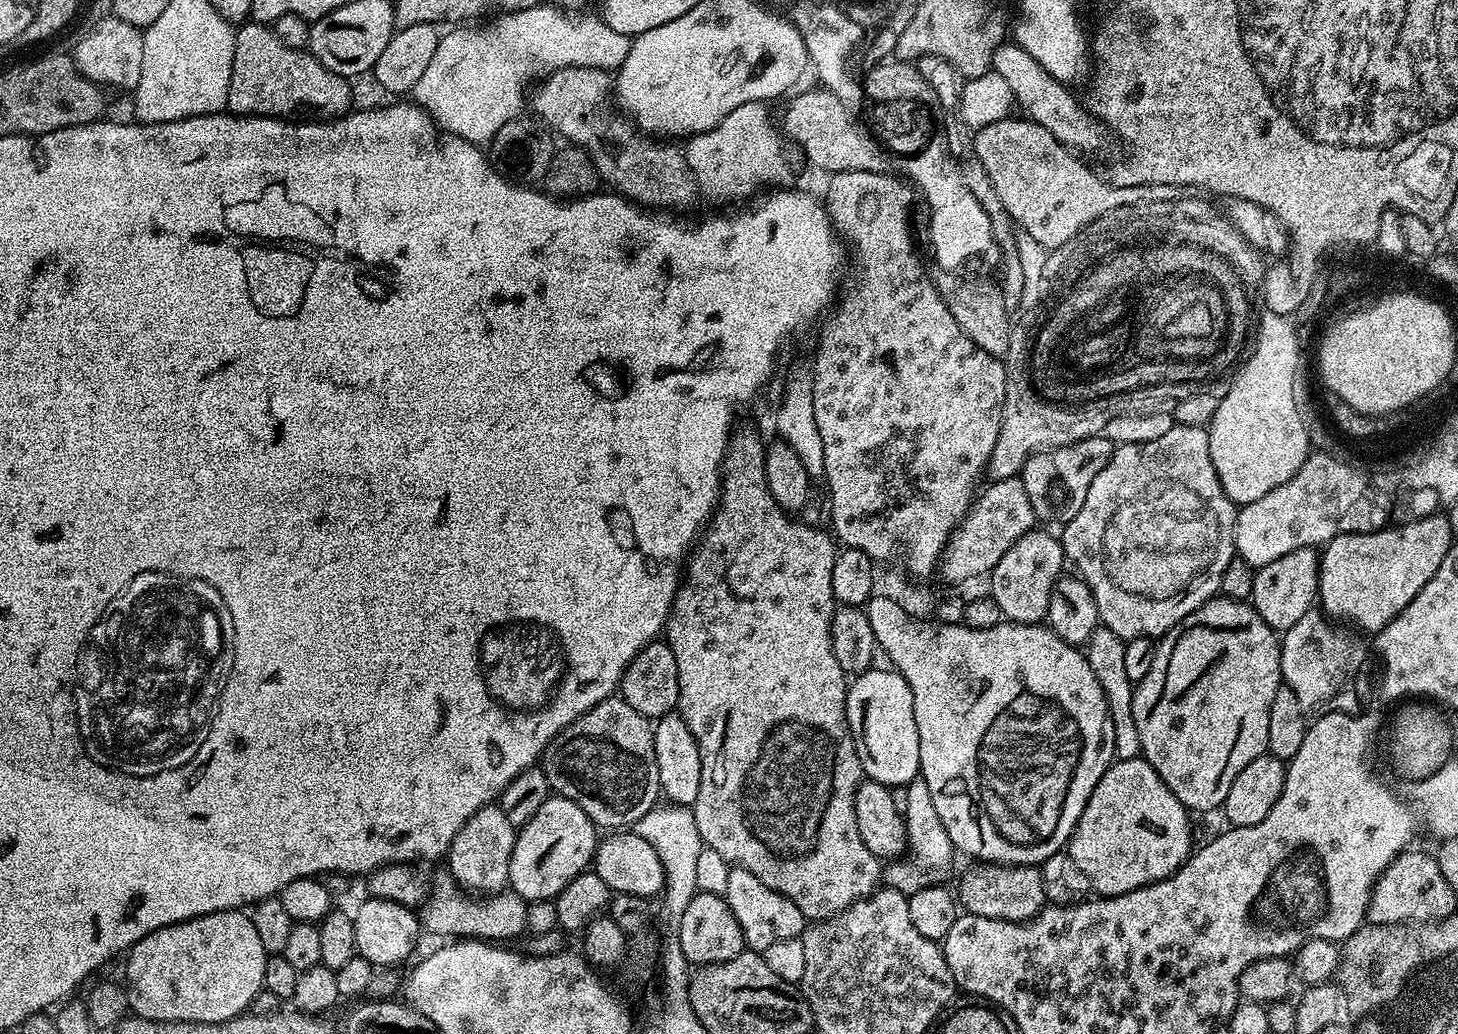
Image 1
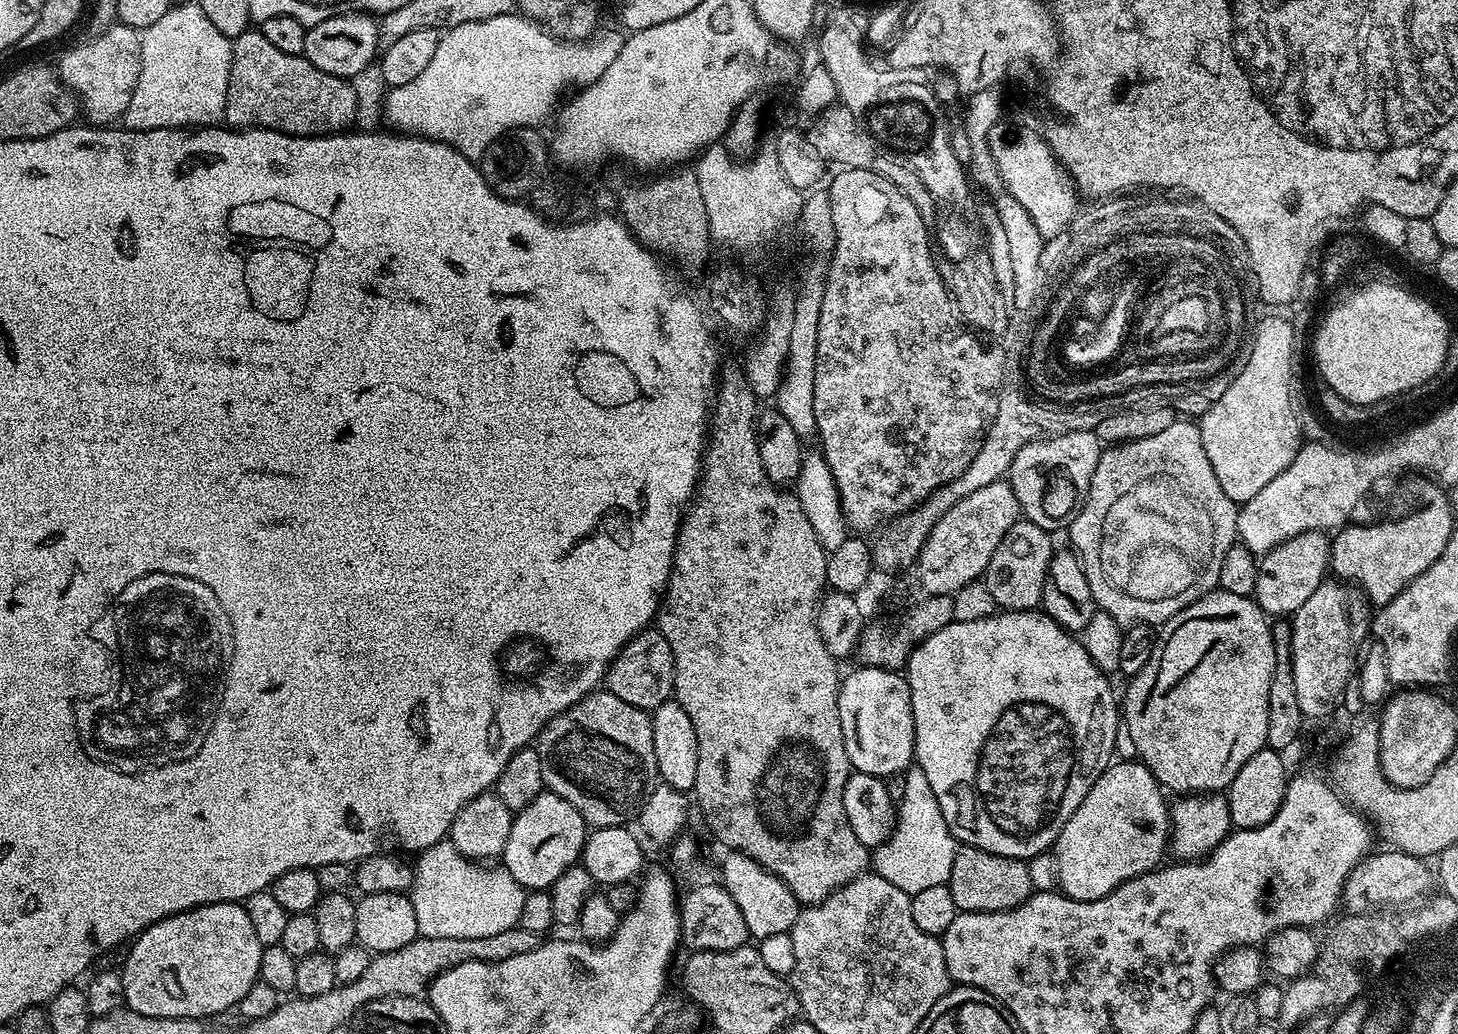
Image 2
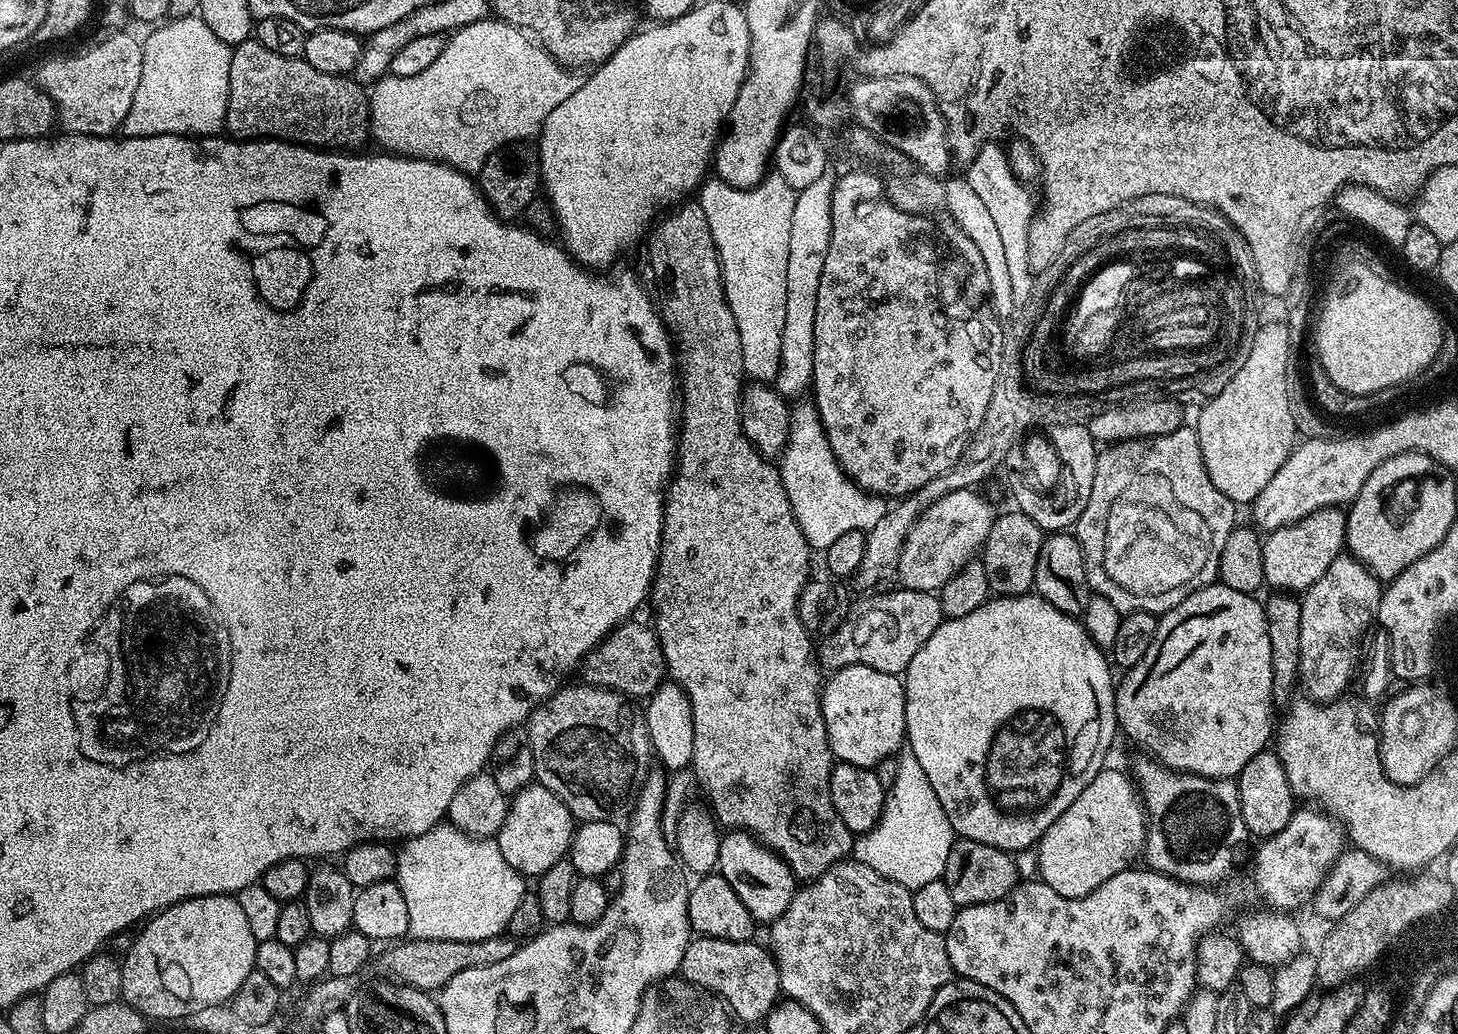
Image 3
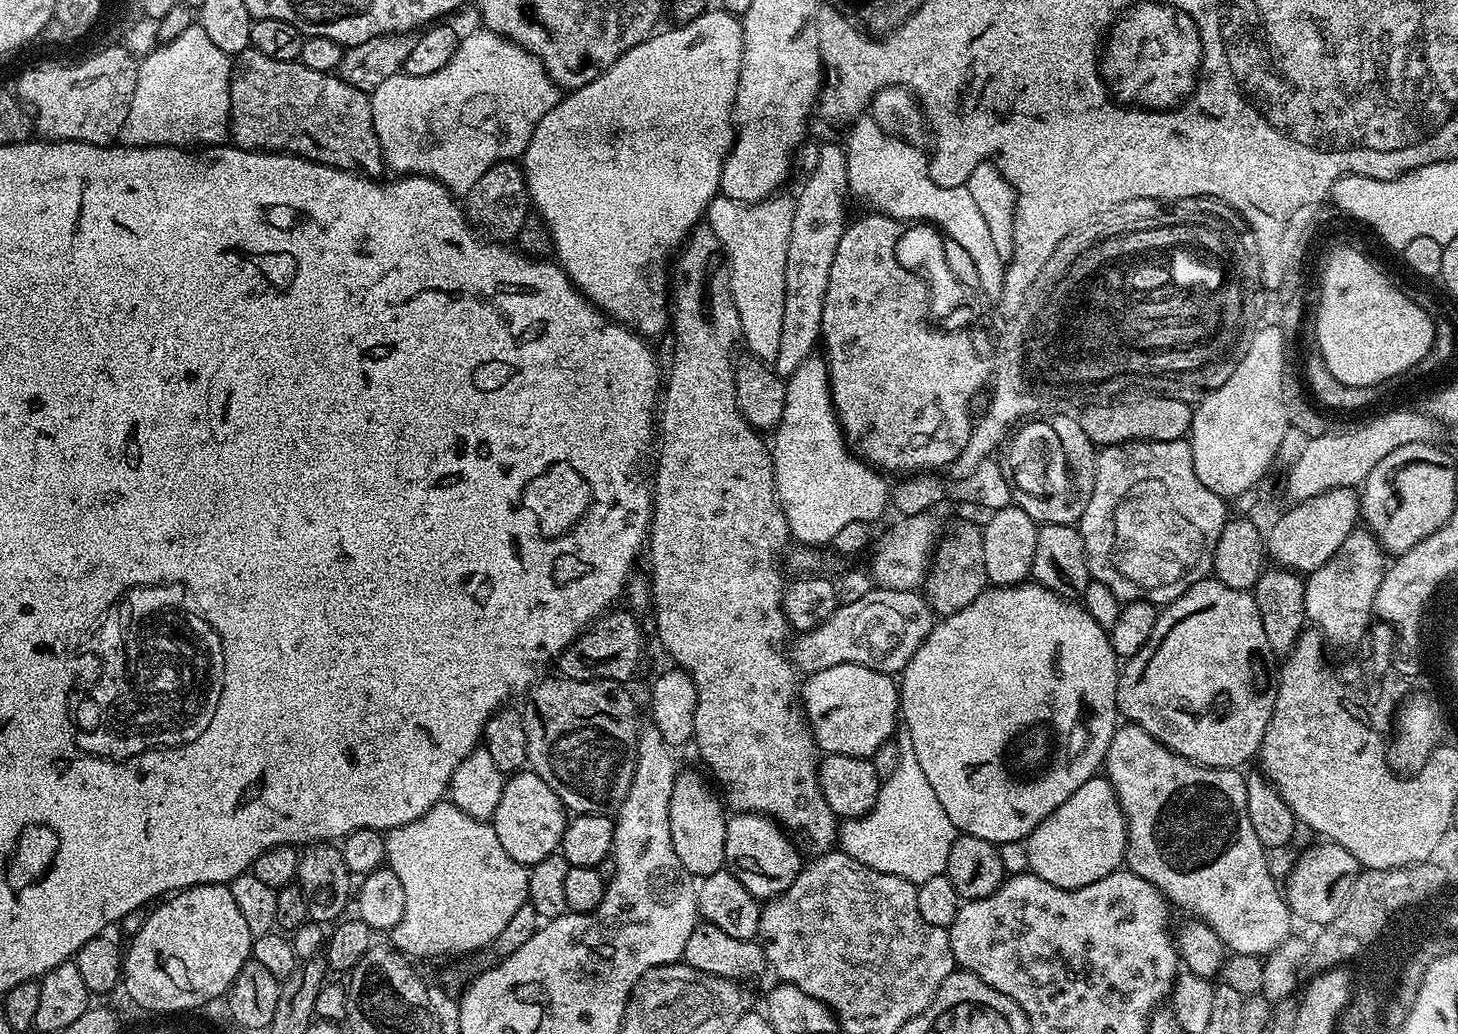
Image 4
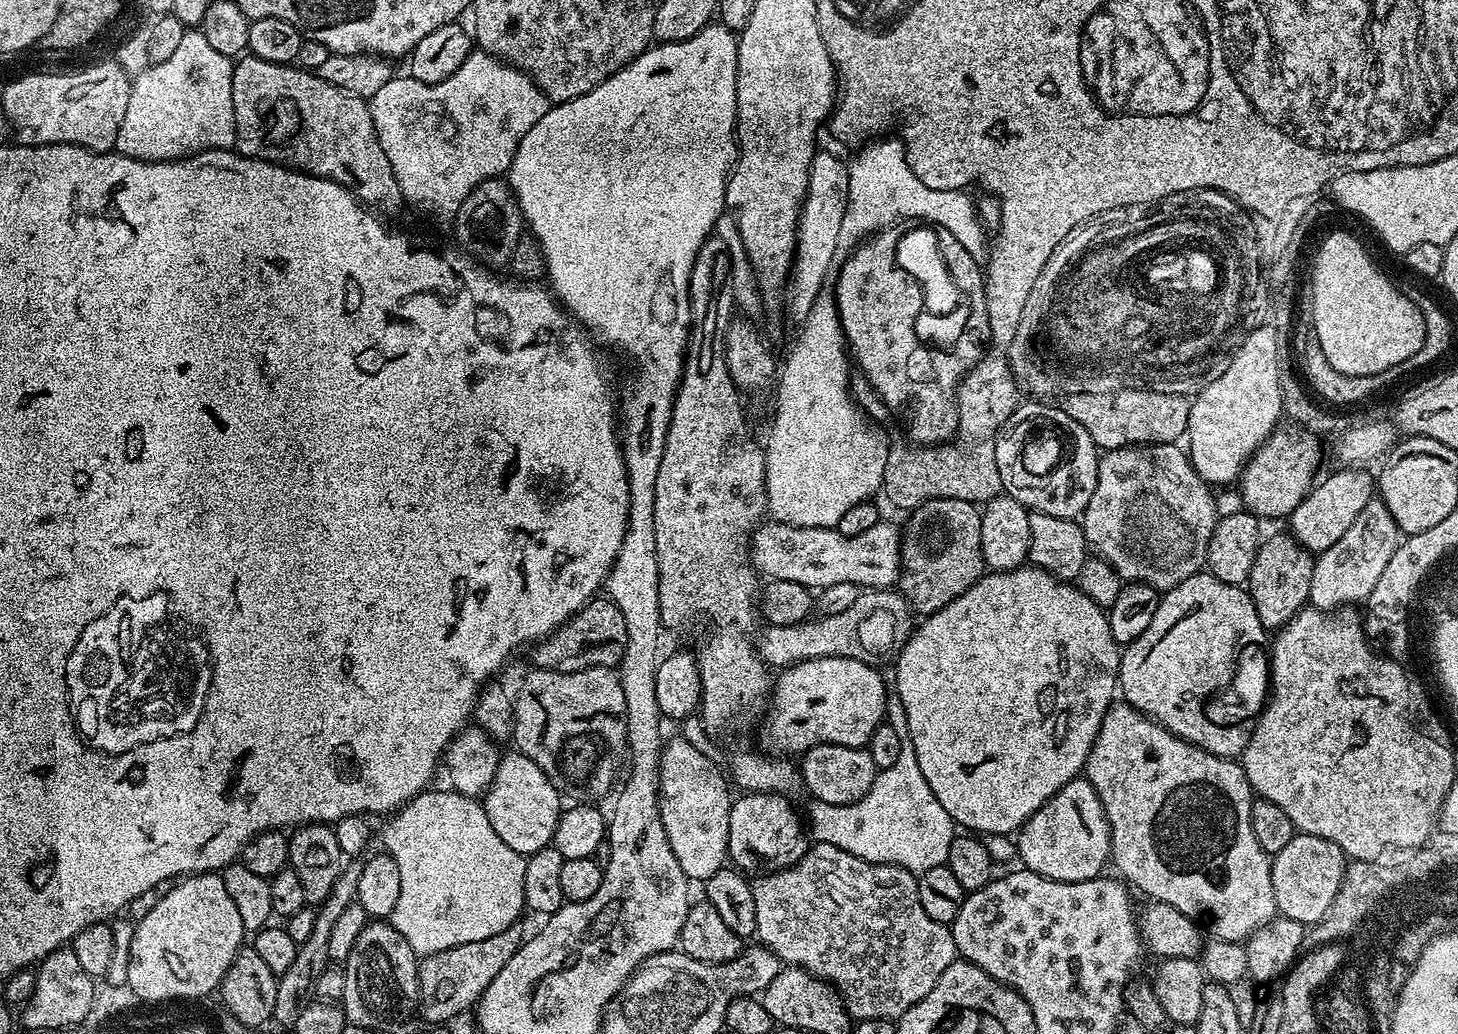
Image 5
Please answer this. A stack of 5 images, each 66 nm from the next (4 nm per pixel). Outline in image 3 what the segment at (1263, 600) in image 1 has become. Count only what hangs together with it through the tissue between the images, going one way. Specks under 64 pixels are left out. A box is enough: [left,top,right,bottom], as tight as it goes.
[1262,508,1348,594]

